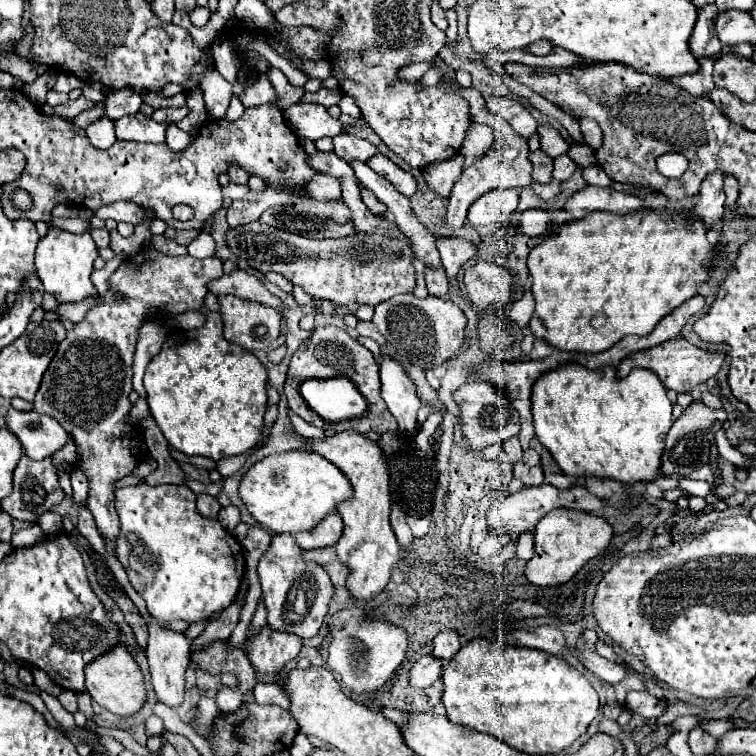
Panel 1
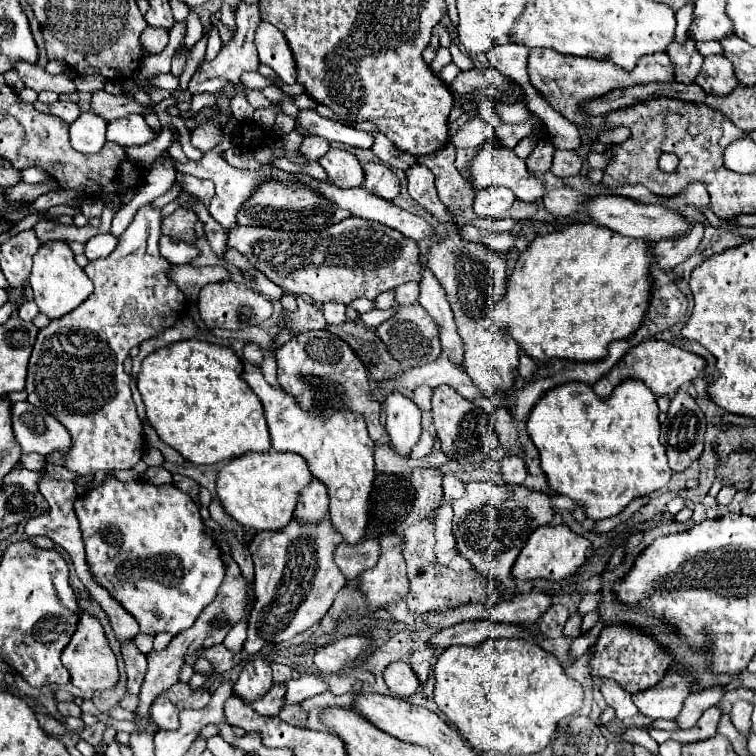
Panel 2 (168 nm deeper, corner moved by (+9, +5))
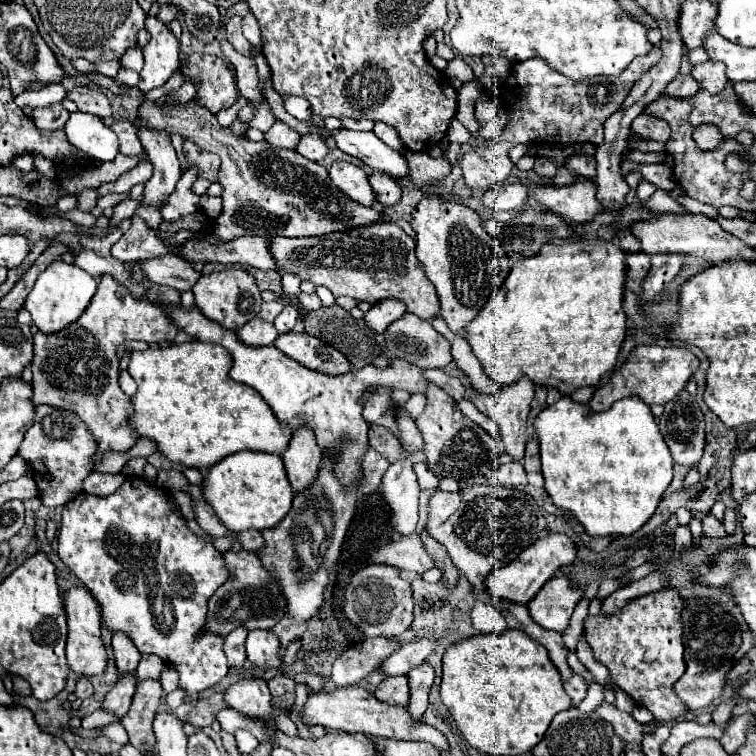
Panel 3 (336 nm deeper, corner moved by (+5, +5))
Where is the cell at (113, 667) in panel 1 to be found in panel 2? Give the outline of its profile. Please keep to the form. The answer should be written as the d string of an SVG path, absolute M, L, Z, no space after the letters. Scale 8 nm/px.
M81 612L79 616L79 626L71 638L71 642L65 646L61 654L63 666L71 674L71 684L81 688L83 692L95 692L95 690L107 690L113 688L119 680L119 670L117 670L117 658L109 648L109 642L105 638L103 626L99 624L97 618L89 616L87 612Z

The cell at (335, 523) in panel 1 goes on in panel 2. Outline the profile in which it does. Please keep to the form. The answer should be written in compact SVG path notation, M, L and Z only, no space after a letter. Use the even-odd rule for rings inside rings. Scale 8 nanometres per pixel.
M311 478L311 482L299 492L295 518L301 522L317 522L323 520L327 512L329 512L327 488L317 478ZM323 504L327 504L327 508Z

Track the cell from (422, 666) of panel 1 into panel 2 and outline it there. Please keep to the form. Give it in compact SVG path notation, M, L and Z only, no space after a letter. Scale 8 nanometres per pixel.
M401 660L387 666L387 670L383 672L383 680L395 696L411 696L419 688L419 680L415 672L407 662L401 662Z

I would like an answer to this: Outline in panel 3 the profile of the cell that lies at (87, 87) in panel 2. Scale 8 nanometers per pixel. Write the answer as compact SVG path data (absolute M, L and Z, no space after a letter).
M120 68L120 72L117 74L117 77L114 80L120 84L126 84L128 86L137 86L139 82L139 73L129 69L129 68Z

